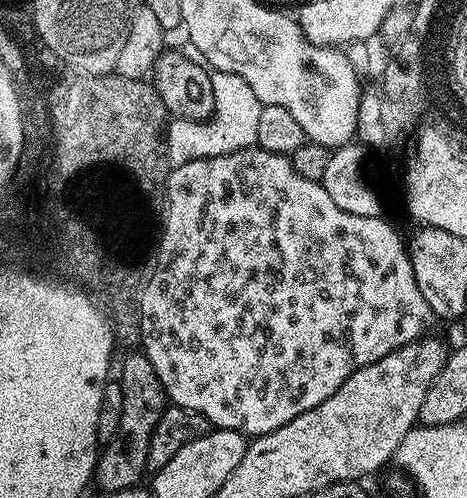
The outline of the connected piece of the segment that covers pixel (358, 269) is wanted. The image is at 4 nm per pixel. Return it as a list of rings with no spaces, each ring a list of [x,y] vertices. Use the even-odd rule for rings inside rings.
[[[256,147],[240,149],[227,155],[209,157],[204,162],[198,162],[194,165],[186,165],[184,169],[177,166],[175,170],[177,170],[177,173],[173,175],[173,209],[171,216],[168,217],[165,241],[161,246],[161,260],[156,276],[153,278],[153,284],[149,286],[149,293],[145,295],[145,336],[146,345],[149,345],[146,356],[151,359],[151,367],[155,367],[155,375],[159,375],[159,383],[163,383],[166,398],[172,404],[195,411],[199,416],[207,418],[210,426],[239,431],[248,434],[250,438],[259,437],[263,433],[270,433],[279,427],[283,427],[283,423],[291,423],[291,419],[295,419],[295,415],[303,415],[303,411],[311,411],[311,407],[319,407],[319,403],[323,403],[323,399],[335,395],[335,391],[339,391],[339,387],[343,387],[343,383],[352,373],[375,363],[379,359],[383,359],[383,355],[391,355],[391,351],[418,340],[426,332],[425,324],[434,320],[427,299],[423,299],[423,291],[419,291],[419,283],[415,283],[415,271],[413,270],[413,262],[409,260],[406,242],[401,242],[400,235],[385,222],[386,218],[384,216],[360,217],[343,211],[334,203],[331,195],[327,195],[327,191],[321,182],[303,179],[303,175],[299,175],[295,171],[292,160],[286,154],[272,153],[266,149]]]

